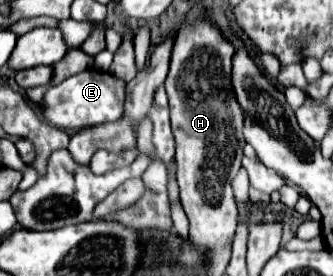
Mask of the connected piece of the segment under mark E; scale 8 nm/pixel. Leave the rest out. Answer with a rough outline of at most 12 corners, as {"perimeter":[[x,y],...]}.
{"perimeter":[[90,68],[50,86],[40,110],[62,130],[120,118],[126,82]]}

